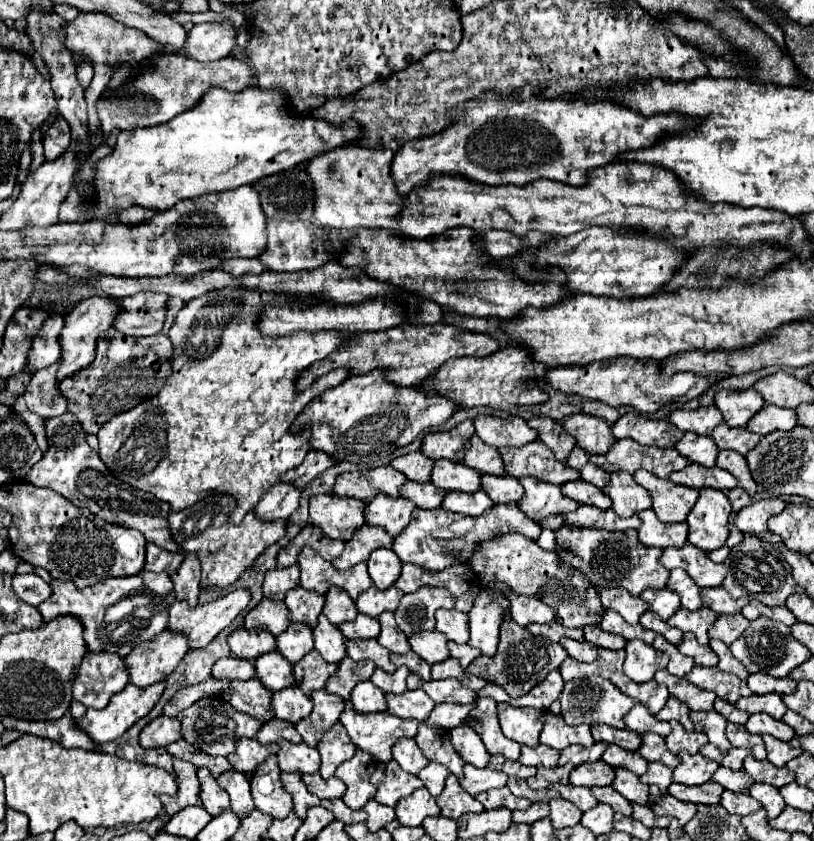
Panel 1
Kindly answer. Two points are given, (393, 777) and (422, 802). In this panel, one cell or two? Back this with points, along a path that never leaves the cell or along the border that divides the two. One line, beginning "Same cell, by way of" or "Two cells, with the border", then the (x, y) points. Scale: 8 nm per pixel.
Two cells, with the border (395, 807), (401, 799), (407, 798), (412, 792), (424, 787)

